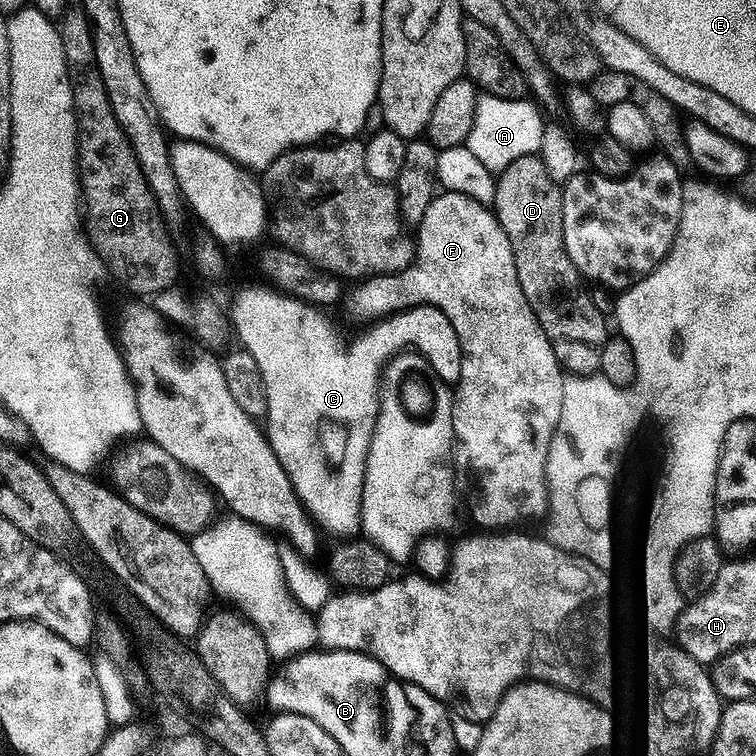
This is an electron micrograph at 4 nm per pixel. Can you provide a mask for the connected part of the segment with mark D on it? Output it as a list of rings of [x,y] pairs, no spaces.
[[[539,155],[520,157],[510,163],[496,176],[496,193],[491,207],[496,221],[510,242],[510,250],[516,267],[516,277],[522,288],[522,294],[540,329],[552,343],[552,352],[565,373],[576,378],[588,378],[600,371],[600,359],[603,346],[610,339],[608,328],[604,325],[605,317],[592,307],[587,299],[580,297],[582,277],[577,272],[574,262],[566,254],[564,235],[562,234],[562,198],[561,185],[550,178],[546,166]]]

